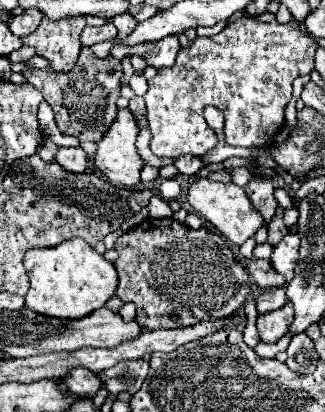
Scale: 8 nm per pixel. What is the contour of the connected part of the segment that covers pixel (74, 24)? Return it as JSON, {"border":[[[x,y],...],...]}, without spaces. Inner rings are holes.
{"border":[[[43,16],[39,28],[23,36],[23,44],[33,46],[39,56],[51,62],[53,70],[71,70],[77,64],[81,42],[79,34],[85,28],[83,16],[67,16],[59,20],[51,20]]]}

